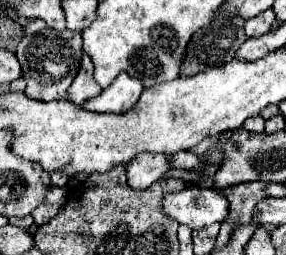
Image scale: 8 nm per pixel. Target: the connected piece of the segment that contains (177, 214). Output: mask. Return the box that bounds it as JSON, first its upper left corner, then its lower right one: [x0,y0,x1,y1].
[164,187,228,229]

